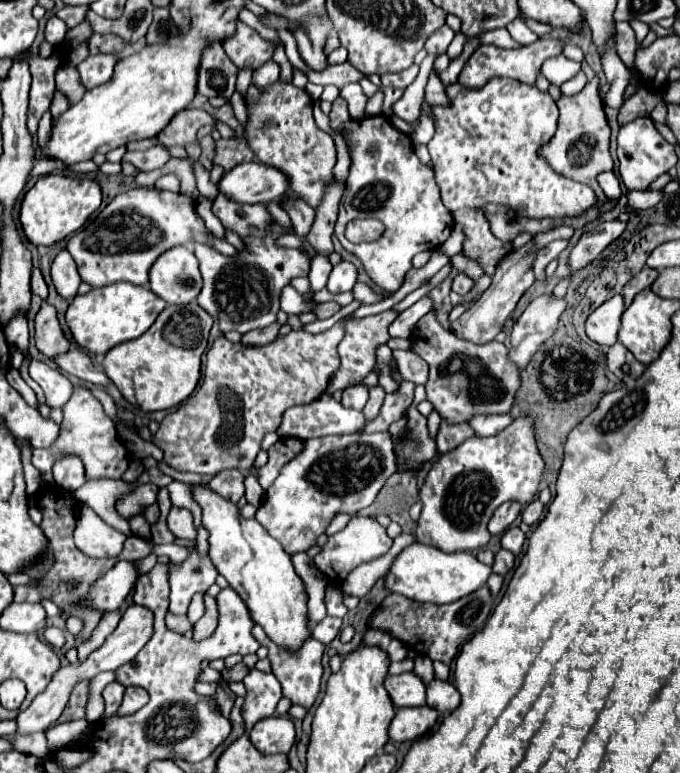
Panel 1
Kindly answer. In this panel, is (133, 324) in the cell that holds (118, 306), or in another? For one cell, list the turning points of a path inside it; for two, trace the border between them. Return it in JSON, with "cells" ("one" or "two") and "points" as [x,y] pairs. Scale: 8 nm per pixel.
{"cells":"one","points":[[124,315]]}

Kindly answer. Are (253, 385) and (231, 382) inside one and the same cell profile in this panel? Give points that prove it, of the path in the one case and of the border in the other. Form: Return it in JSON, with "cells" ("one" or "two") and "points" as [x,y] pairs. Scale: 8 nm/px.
{"cells":"one","points":[[248,384]]}

